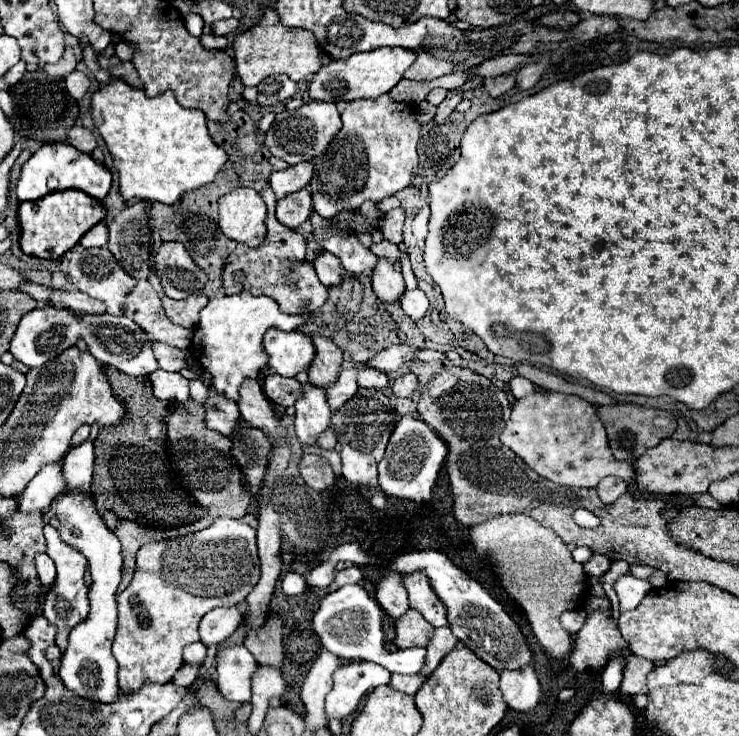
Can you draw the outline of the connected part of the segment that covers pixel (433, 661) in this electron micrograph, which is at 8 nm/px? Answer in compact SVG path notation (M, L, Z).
M439 627L439 629L435 629L433 639L431 639L429 645L427 645L425 665L423 665L423 669L419 671L419 673L423 675L423 679L427 679L427 677L435 671L435 667L441 663L441 659L443 659L449 651L453 651L455 647L457 647L457 637L451 633L449 627Z

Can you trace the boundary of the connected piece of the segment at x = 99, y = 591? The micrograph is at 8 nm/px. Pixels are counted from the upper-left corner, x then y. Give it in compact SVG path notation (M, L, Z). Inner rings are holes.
M63 491L59 493L49 507L47 517L57 517L61 527L59 535L69 547L83 553L89 561L91 585L89 585L89 615L85 621L75 625L69 633L69 645L61 659L59 677L67 689L75 691L79 697L113 703L119 697L117 685L117 661L111 653L115 627L117 627L117 587L121 583L121 543L117 535L105 525L103 517L99 515L95 501L91 495L83 491Z

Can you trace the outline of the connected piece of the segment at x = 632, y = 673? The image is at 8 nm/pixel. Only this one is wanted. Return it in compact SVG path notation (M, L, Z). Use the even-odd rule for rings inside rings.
M629 655L623 683L621 683L621 693L625 693L625 695L647 693L647 675L651 669L653 669L651 661L637 657L637 655Z

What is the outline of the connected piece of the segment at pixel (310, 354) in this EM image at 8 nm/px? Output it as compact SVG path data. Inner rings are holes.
M269 329L263 337L265 351L269 355L269 367L283 375L295 377L301 371L307 371L315 359L315 345L311 337L299 331L279 331Z

